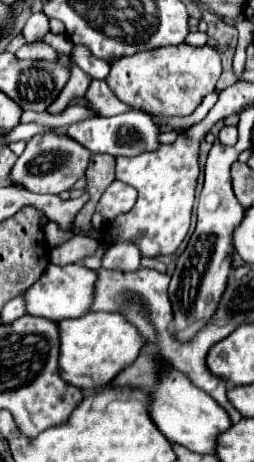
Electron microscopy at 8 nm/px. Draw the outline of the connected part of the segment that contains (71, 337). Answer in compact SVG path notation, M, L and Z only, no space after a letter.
M88 311L78 319L64 319L58 323L60 329L60 377L70 385L84 391L98 391L106 387L116 373L138 357L144 341L134 325L130 325L120 313L94 313Z

